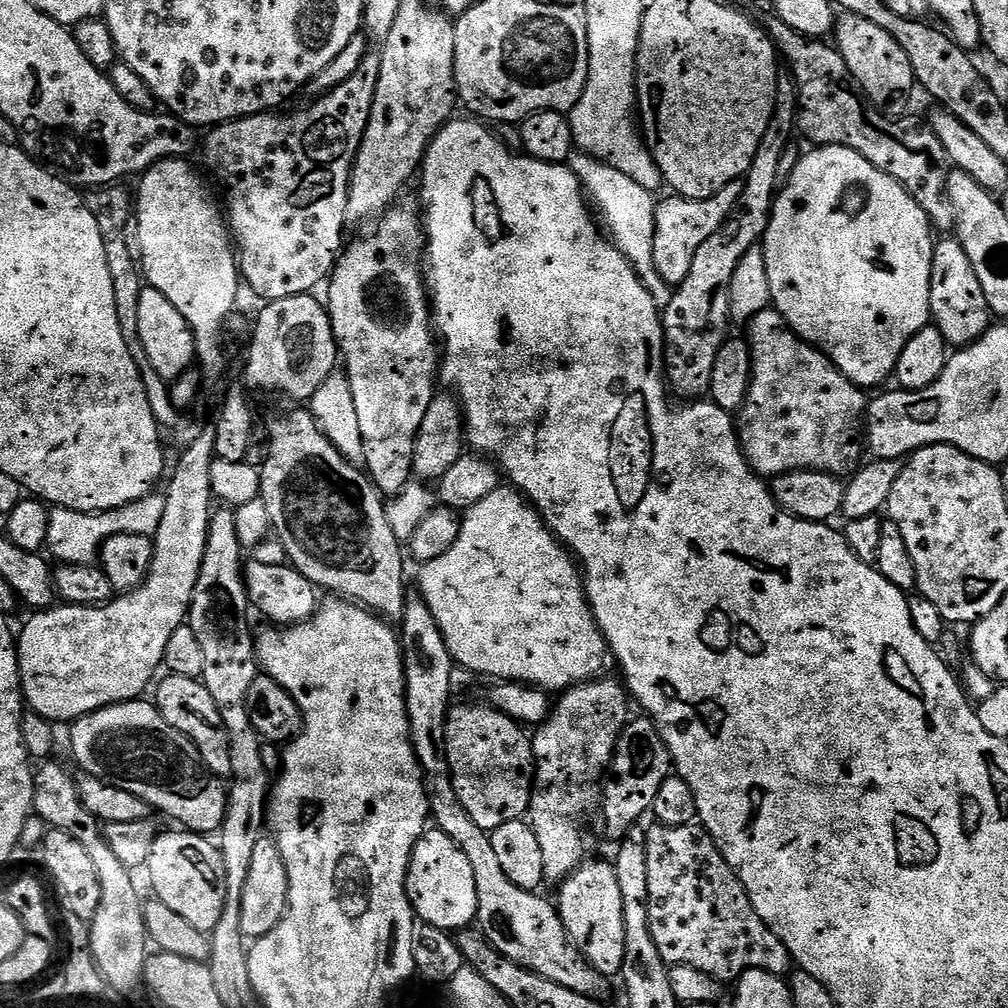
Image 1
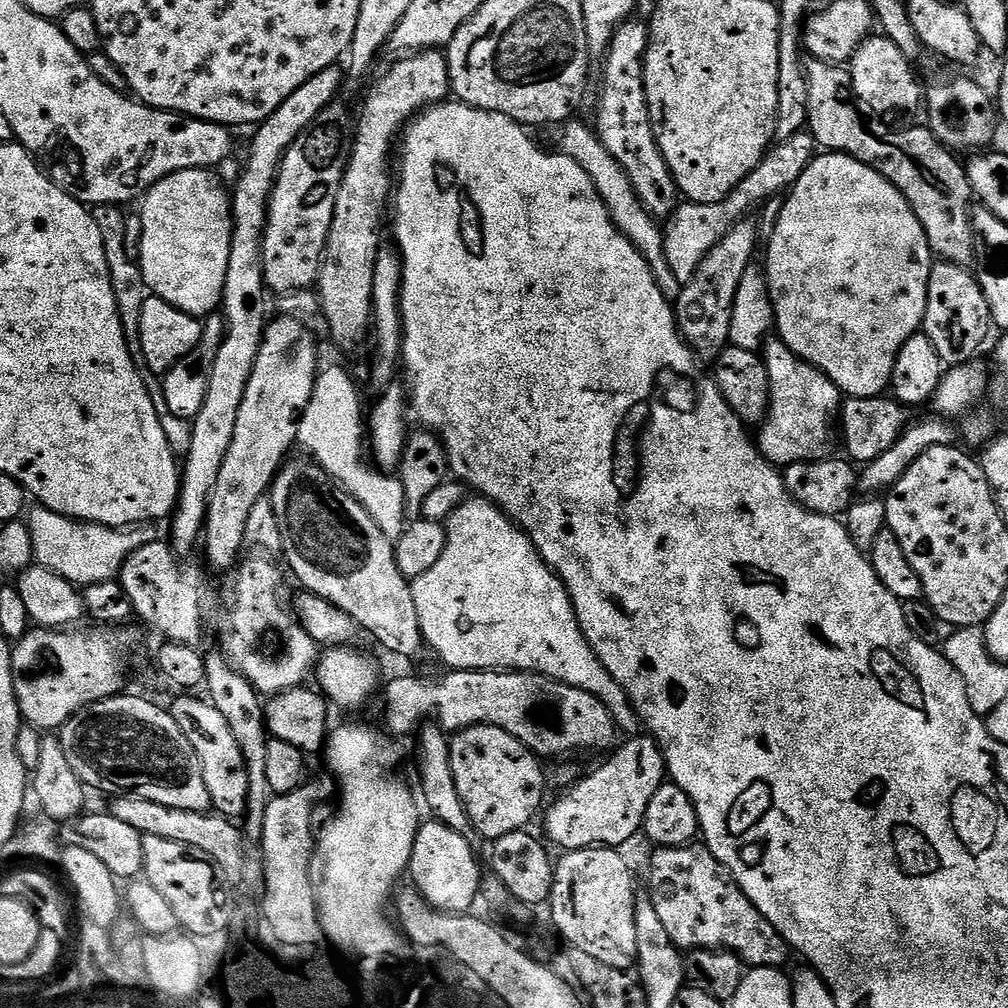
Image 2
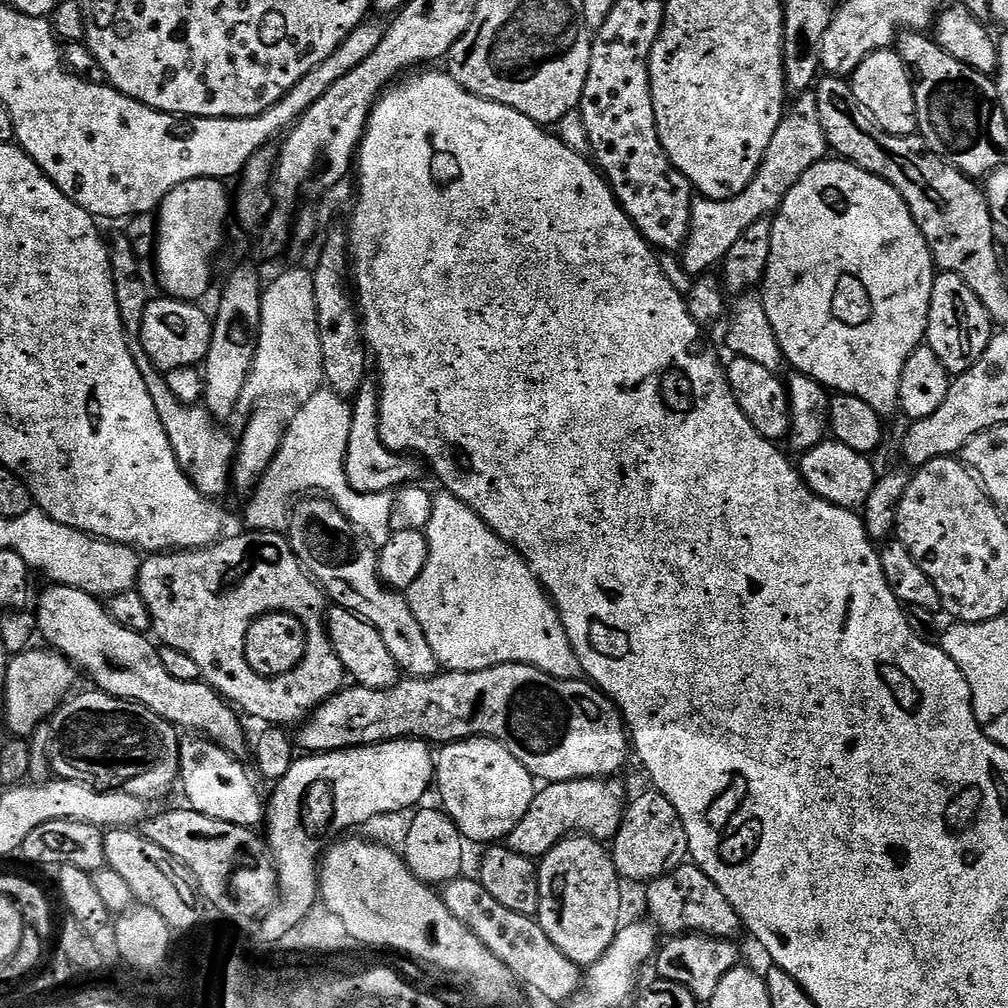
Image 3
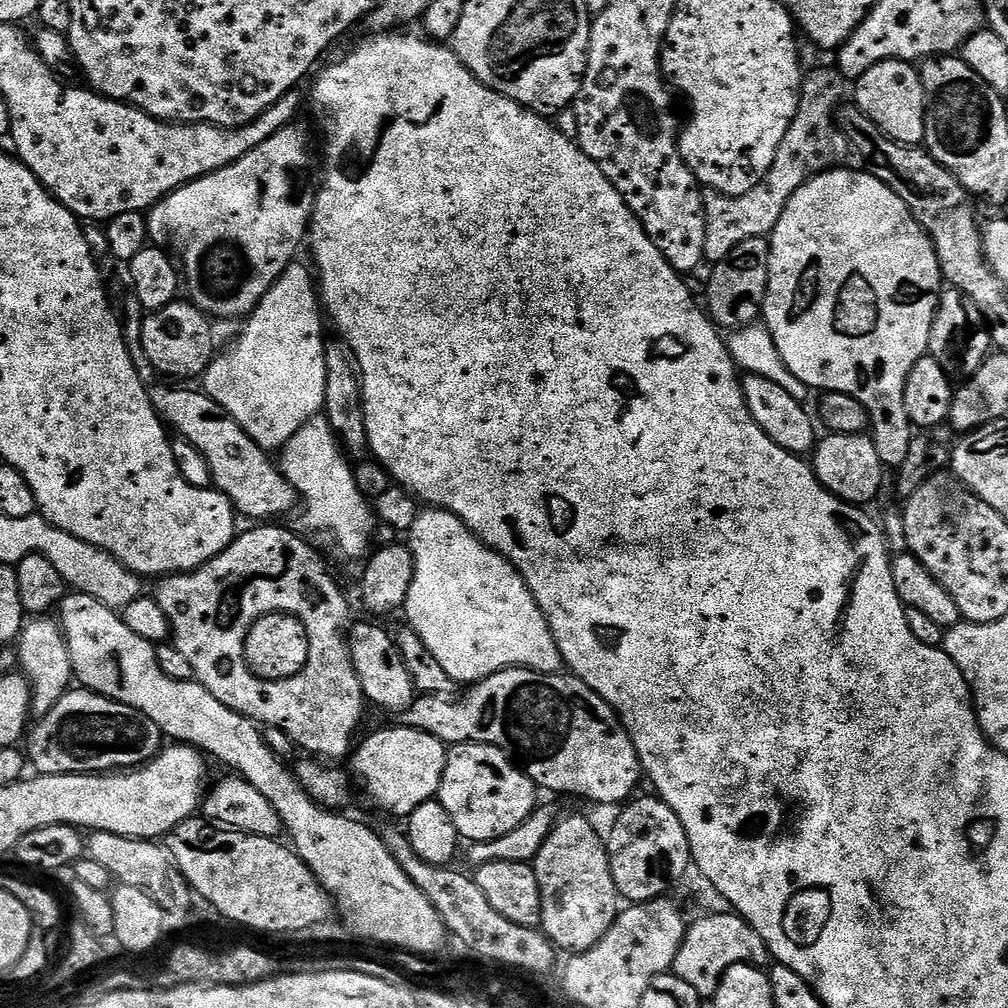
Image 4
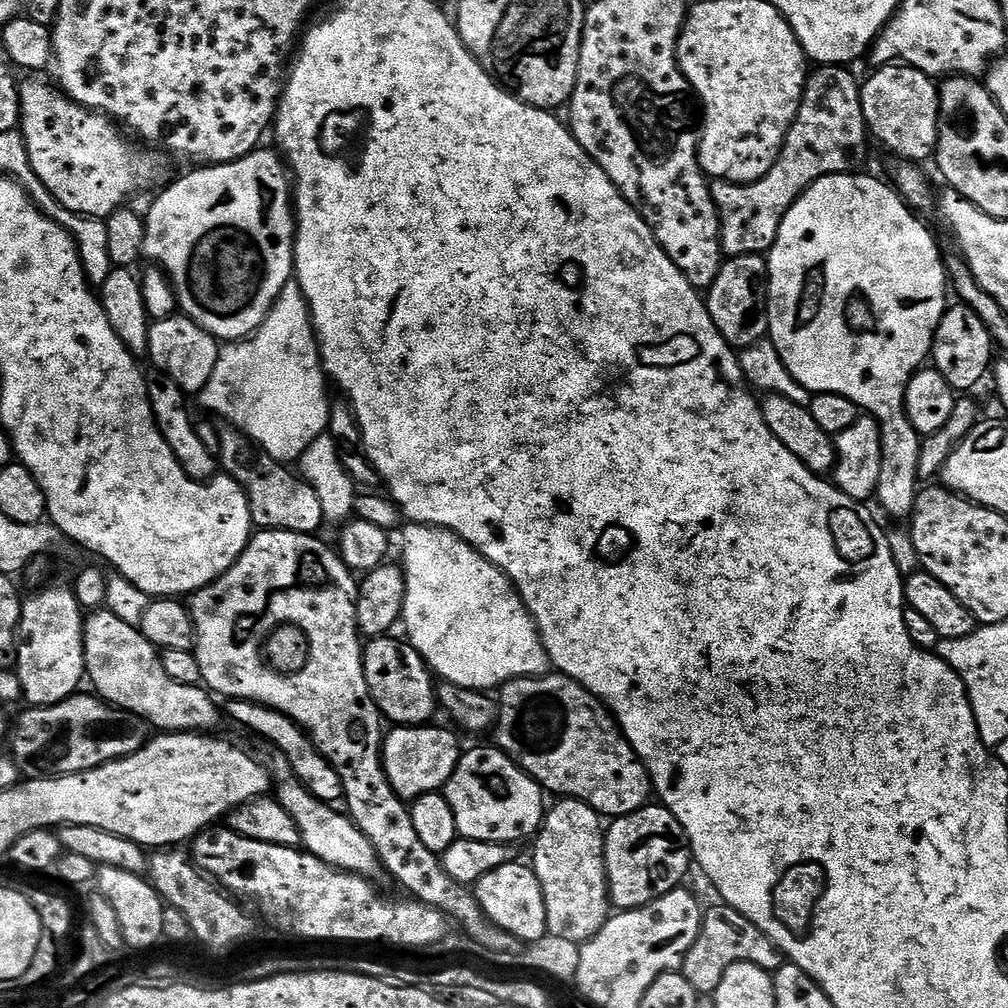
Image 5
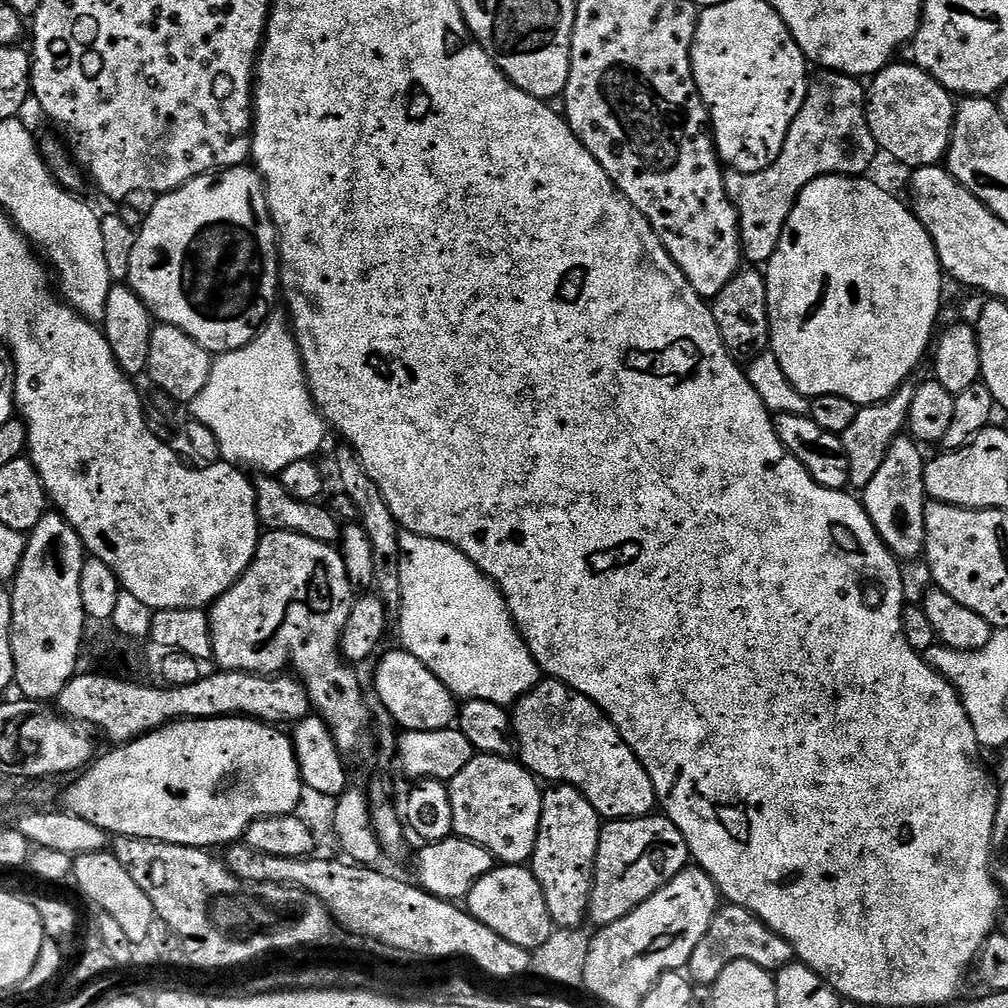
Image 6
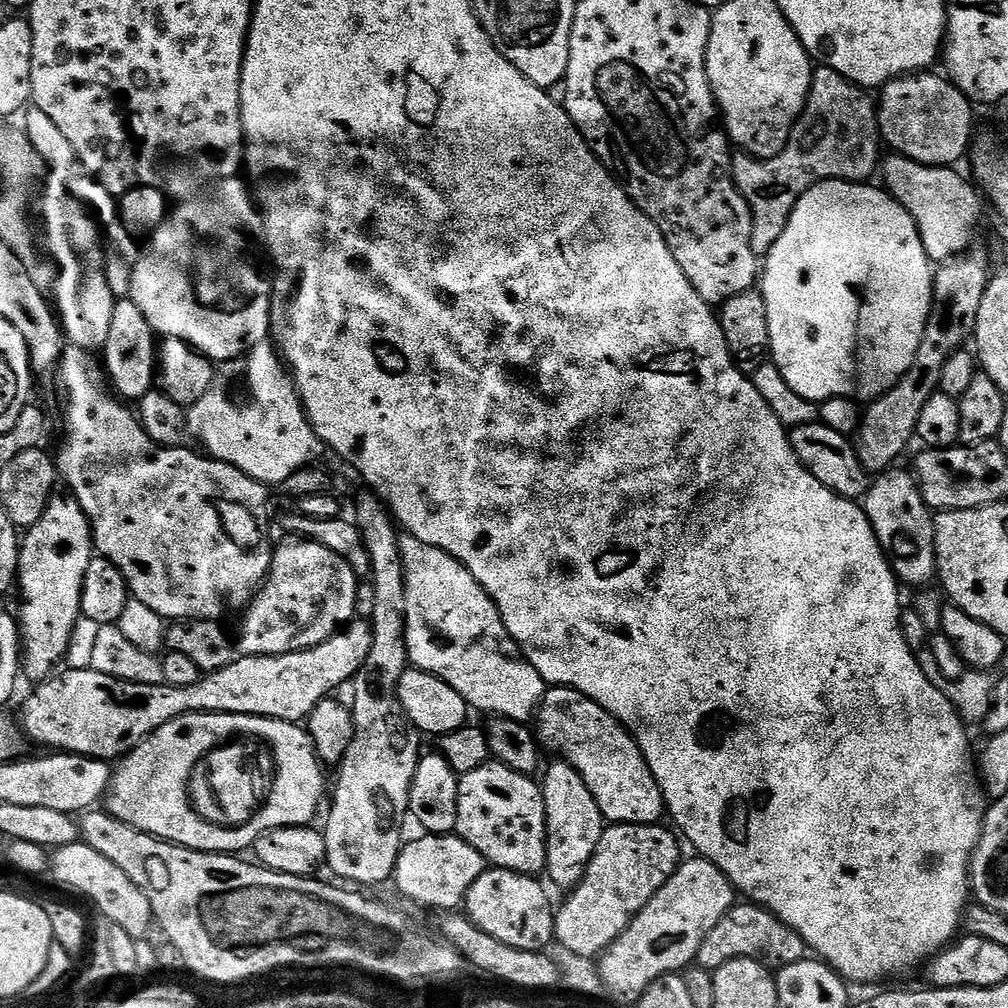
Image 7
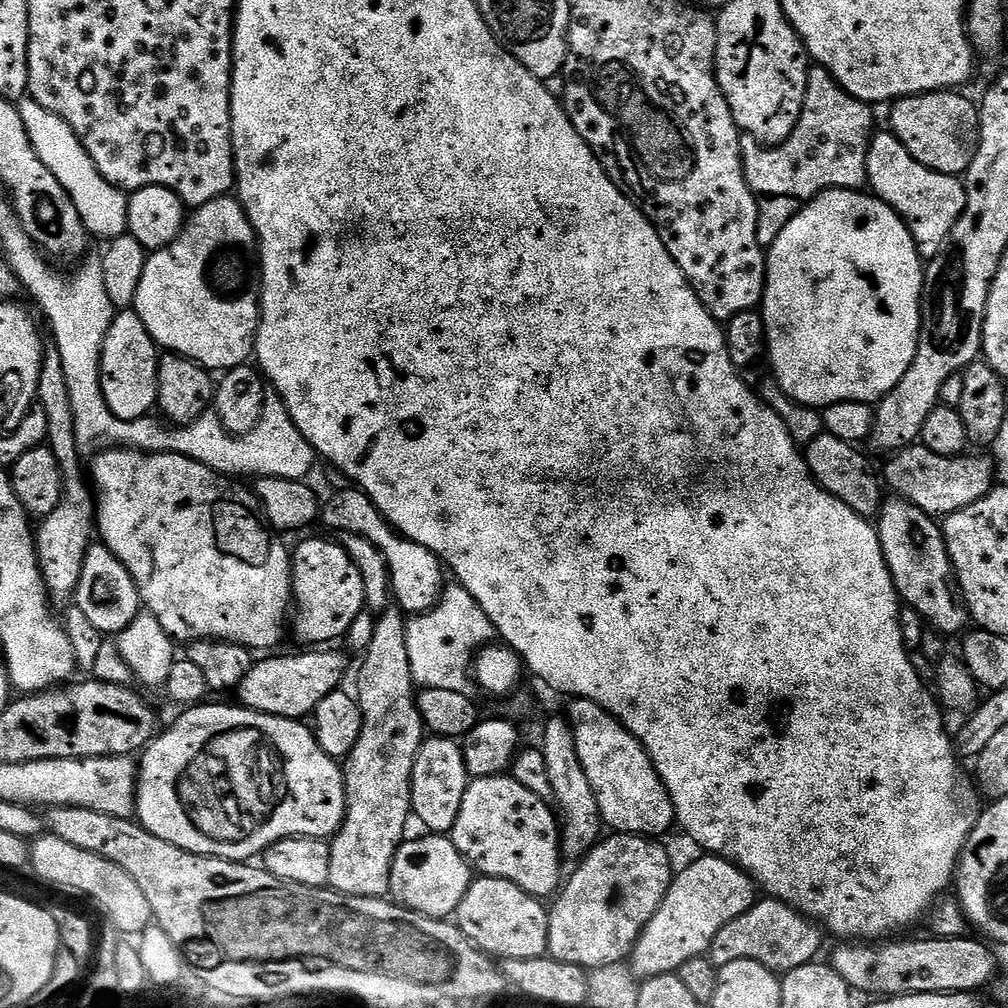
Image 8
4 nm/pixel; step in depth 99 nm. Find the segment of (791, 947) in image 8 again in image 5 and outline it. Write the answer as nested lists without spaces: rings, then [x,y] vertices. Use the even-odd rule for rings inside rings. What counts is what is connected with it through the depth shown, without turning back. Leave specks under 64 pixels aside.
[[[717,903],[717,908],[707,909],[706,915],[700,922],[700,933],[698,938],[694,938],[694,946],[690,946],[690,950],[684,959],[684,977],[686,982],[690,982],[690,986],[694,986],[697,994],[715,993],[717,986],[722,982],[722,978],[726,974],[726,970],[730,970],[730,966],[735,964],[753,964],[768,973],[774,973],[786,963],[786,957],[783,952],[774,946],[774,942],[770,939],[763,941],[764,948],[760,948],[756,952],[756,956],[750,949],[744,948],[741,952],[736,952],[736,923],[741,919],[738,910],[728,907],[727,904]],[[716,964],[716,972],[708,972],[708,968],[714,967]]]

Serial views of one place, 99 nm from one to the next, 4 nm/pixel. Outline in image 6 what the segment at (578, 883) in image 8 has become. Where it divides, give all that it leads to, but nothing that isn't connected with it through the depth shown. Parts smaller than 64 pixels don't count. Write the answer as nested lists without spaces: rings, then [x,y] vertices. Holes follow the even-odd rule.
[[[664,814],[639,816],[633,820],[609,820],[601,827],[600,845],[596,855],[596,877],[592,880],[592,898],[588,903],[588,920],[596,926],[613,924],[618,918],[626,918],[642,902],[646,902],[662,886],[666,886],[681,870],[689,867],[690,853],[688,843],[674,826],[674,822]]]

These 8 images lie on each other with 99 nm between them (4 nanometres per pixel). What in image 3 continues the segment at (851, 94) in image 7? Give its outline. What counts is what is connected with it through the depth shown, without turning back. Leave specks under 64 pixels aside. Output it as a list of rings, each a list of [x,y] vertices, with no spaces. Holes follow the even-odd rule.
[[[815,91],[804,92],[787,105],[778,130],[774,130],[774,138],[770,138],[770,146],[758,166],[755,178],[750,186],[746,186],[746,190],[742,190],[742,194],[729,200],[693,199],[692,232],[682,249],[683,270],[692,278],[711,273],[715,269],[712,267],[723,262],[730,246],[742,238],[749,226],[754,226],[754,222],[759,220],[767,220],[780,211],[786,194],[794,190],[798,178],[802,178],[810,166],[825,159],[829,152],[826,130],[822,130],[822,118],[818,118]]]

